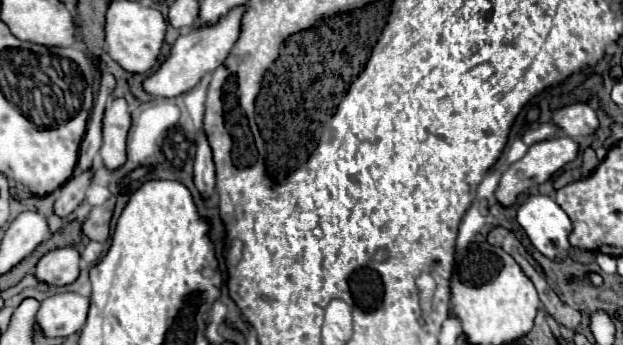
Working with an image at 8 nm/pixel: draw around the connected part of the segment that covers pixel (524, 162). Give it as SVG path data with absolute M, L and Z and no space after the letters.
M556 137L556 139L546 139L546 141L540 141L540 143L534 143L528 153L512 163L500 177L500 183L494 191L494 197L498 199L498 203L502 207L510 207L516 203L516 197L520 195L520 191L526 191L530 185L540 185L544 181L548 181L558 169L562 169L566 163L574 161L578 155L578 145L570 139L570 137Z

